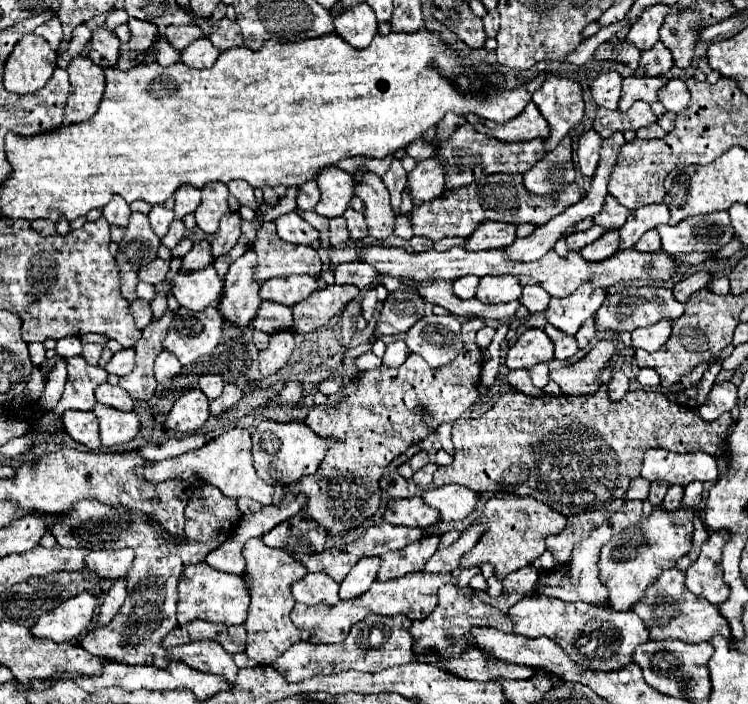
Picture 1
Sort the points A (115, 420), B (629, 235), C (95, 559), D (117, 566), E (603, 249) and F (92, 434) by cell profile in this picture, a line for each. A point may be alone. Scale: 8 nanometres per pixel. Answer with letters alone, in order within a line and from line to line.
A
B
C D
E
F

